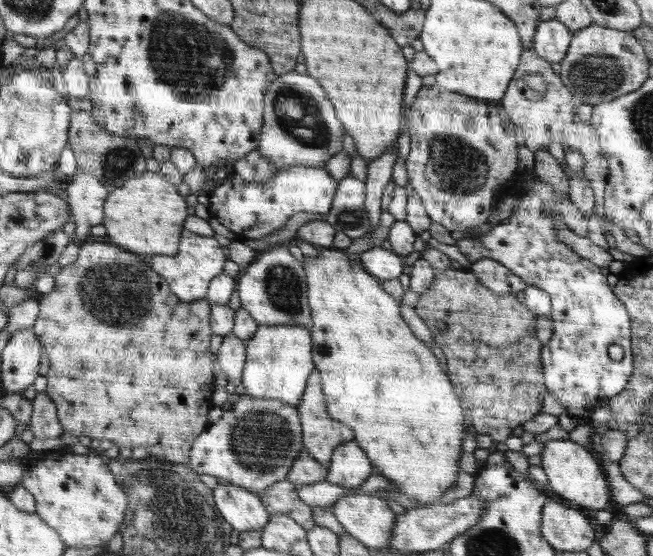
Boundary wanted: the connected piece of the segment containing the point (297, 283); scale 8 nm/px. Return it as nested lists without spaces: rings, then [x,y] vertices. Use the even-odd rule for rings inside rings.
[[[285,245],[264,250],[243,268],[238,286],[236,292],[239,293],[242,308],[249,311],[260,325],[304,326],[311,330],[313,317],[309,306],[305,266],[294,258]]]

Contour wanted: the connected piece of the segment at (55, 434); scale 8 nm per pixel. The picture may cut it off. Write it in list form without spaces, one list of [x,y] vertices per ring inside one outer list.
[[[47,392],[38,394],[33,400],[31,430],[38,439],[56,439],[65,434],[65,427],[59,418],[58,404]]]

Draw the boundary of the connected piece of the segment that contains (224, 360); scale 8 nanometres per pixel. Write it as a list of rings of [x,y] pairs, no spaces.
[[[232,333],[224,337],[223,344],[219,350],[218,360],[222,372],[226,374],[226,380],[233,385],[240,385],[241,377],[245,368],[246,344]]]

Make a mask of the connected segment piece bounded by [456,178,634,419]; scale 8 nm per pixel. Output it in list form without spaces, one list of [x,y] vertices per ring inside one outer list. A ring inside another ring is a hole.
[[[538,178],[532,186],[525,186],[522,191],[514,193],[520,200],[513,208],[513,215],[508,222],[504,220],[484,235],[464,236],[456,245],[472,264],[494,258],[495,261],[509,267],[514,274],[520,275],[527,285],[542,289],[550,295],[552,310],[549,317],[552,319],[553,333],[541,350],[544,383],[547,393],[551,393],[561,406],[564,406],[564,412],[580,419],[589,416],[594,408],[606,406],[608,398],[617,397],[625,390],[626,382],[634,370],[633,355],[630,354],[630,317],[624,304],[612,294],[612,288],[606,284],[606,276],[600,272],[600,268],[592,264],[592,260],[586,260],[580,254],[576,254],[566,242],[558,240],[558,232],[554,230],[558,216],[555,211],[552,213],[552,206],[544,206],[562,201],[562,196],[554,190],[554,186]],[[543,208],[550,208],[550,214],[542,212]],[[612,344],[618,344],[623,348],[622,360],[612,360],[608,355],[608,348]]]

